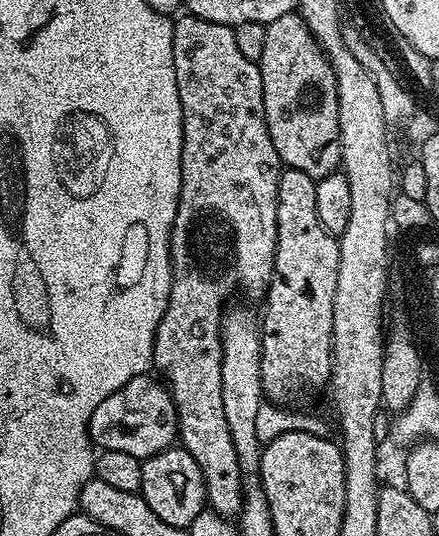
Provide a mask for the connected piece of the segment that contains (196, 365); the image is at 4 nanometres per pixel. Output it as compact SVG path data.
M191 16L176 18L172 23L172 55L176 69L176 83L178 96L184 109L184 147L182 148L182 188L178 196L178 208L172 225L172 287L170 300L160 327L156 329L154 352L152 353L153 367L161 370L163 381L167 383L172 392L172 399L176 405L178 419L178 442L190 456L194 456L194 464L202 468L202 480L206 484L208 493L207 505L217 514L229 520L239 515L244 503L244 477L238 464L238 456L234 452L234 439L230 436L230 424L226 424L226 412L222 408L222 348L220 347L220 323L226 313L224 301L235 290L244 294L263 295L267 291L272 273L274 272L274 256L276 255L276 241L278 240L278 184L282 163L274 144L270 140L268 125L264 119L264 93L262 92L262 76L257 63L246 60L242 56L238 44L234 41L234 32L231 26L210 24L210 20L202 20Z

